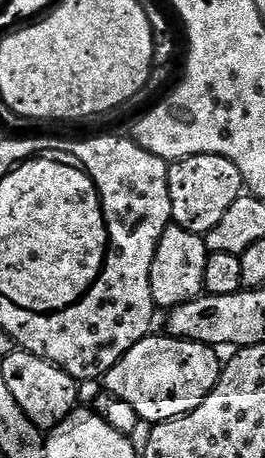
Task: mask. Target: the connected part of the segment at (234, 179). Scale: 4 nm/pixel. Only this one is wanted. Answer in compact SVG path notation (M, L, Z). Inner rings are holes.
M192 155L169 163L167 193L170 201L170 220L191 233L205 236L219 223L223 213L243 194L241 174L227 157Z

